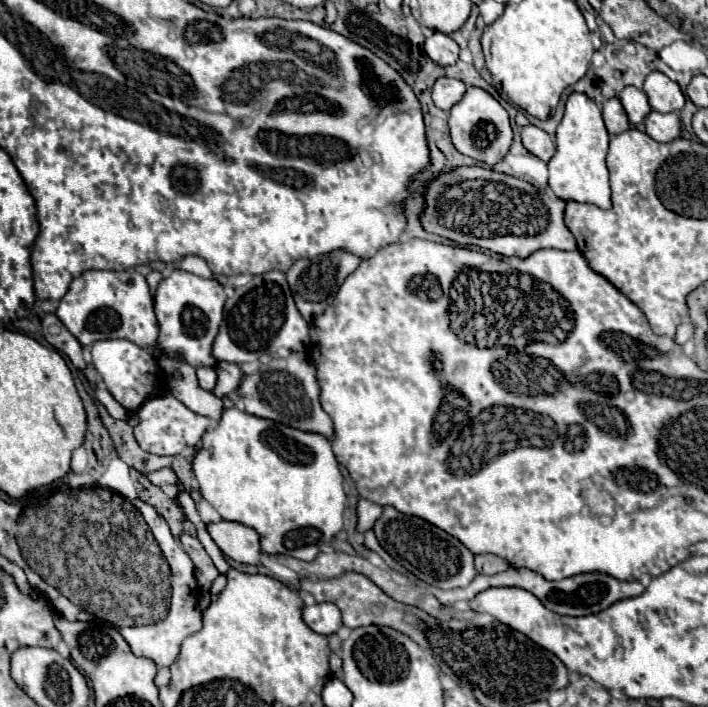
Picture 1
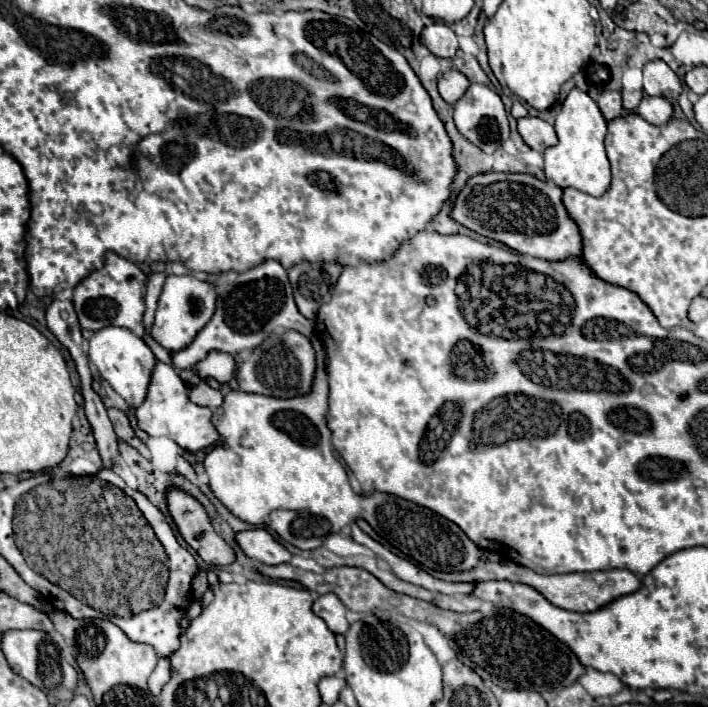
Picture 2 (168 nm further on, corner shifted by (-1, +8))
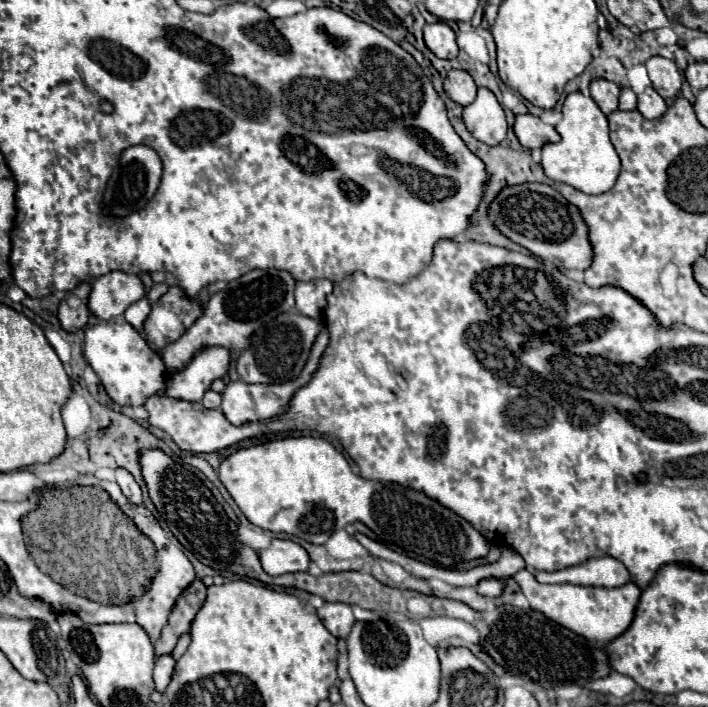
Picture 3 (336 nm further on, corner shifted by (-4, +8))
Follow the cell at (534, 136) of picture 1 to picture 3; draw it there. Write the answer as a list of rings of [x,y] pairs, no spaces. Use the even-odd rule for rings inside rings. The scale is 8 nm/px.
[[[520,114],[514,122],[514,134],[524,148],[542,148],[548,142],[558,142],[560,134],[532,114]]]

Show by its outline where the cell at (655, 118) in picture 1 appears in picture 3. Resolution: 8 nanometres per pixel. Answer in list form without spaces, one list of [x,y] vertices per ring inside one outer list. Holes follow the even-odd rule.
[[[648,86],[644,92],[638,94],[638,110],[646,118],[660,118],[666,112],[666,102],[652,86]]]

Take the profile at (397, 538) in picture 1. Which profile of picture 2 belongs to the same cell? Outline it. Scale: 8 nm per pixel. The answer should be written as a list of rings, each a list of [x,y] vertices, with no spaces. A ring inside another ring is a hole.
[[[313,338],[317,352],[317,374],[313,390],[307,396],[297,396],[291,400],[277,400],[261,394],[229,392],[225,402],[213,412],[213,426],[221,434],[221,442],[205,456],[205,472],[209,476],[209,486],[221,504],[237,518],[253,526],[269,526],[285,542],[301,548],[315,550],[323,544],[329,532],[339,532],[343,526],[365,518],[371,528],[395,550],[399,550],[409,560],[421,564],[427,570],[439,572],[467,572],[475,568],[483,556],[483,550],[477,548],[465,532],[441,518],[439,514],[407,502],[399,496],[373,492],[373,494],[355,494],[351,490],[349,478],[341,462],[331,450],[331,432],[327,426],[327,374],[325,374],[325,350],[319,338]]]

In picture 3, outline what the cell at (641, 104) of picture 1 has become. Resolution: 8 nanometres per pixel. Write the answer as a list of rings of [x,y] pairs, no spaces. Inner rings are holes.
[[[622,88],[618,110],[636,110],[636,94],[630,88]]]

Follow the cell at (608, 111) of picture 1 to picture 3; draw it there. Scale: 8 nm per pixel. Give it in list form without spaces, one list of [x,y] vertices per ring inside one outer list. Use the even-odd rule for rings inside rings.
[[[592,80],[590,82],[590,96],[594,98],[594,102],[598,104],[598,108],[604,114],[610,114],[618,108],[618,94],[620,94],[620,86],[612,84],[610,80]]]

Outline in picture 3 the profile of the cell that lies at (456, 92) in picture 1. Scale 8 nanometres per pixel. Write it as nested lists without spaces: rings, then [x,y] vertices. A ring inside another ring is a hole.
[[[450,70],[444,80],[446,94],[460,106],[468,106],[476,98],[476,82],[466,70]]]

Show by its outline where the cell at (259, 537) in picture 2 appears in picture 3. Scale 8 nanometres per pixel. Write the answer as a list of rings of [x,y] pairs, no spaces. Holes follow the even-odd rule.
[[[272,540],[270,548],[260,552],[262,568],[270,576],[280,576],[288,572],[308,572],[310,556],[308,552],[292,540]]]

